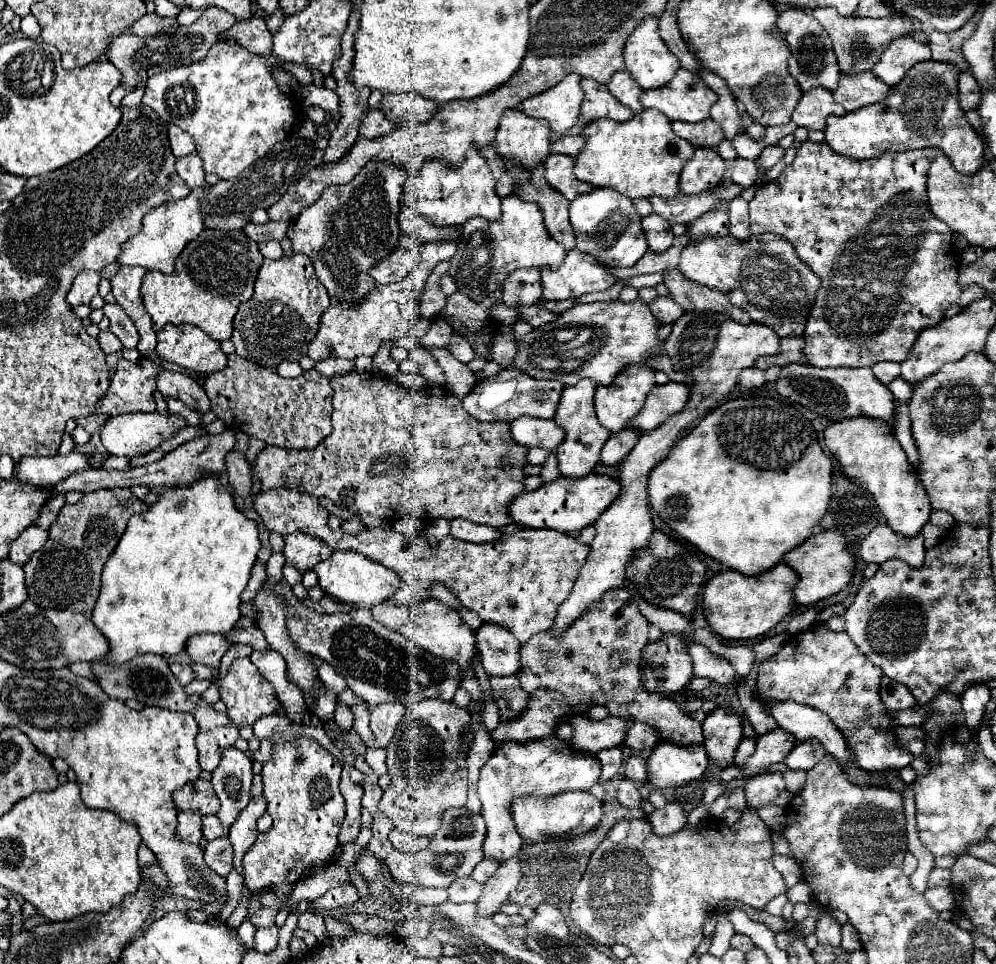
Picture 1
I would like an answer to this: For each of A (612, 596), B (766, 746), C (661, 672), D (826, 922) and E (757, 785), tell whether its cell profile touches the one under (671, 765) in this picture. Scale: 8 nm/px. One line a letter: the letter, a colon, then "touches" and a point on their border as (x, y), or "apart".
A: touches (680, 744)
B: apart
C: apart
D: apart
E: apart

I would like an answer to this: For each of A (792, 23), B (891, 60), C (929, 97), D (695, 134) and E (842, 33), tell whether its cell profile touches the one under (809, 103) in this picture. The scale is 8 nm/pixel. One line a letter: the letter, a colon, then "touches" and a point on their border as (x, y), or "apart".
A: touches (818, 86)
B: apart
C: touches (832, 114)
D: apart
E: apart

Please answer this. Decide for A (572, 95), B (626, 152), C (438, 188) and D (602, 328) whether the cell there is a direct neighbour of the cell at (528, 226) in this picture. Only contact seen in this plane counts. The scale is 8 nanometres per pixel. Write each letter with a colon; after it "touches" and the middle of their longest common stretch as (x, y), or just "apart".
A: apart
B: apart
C: touches (484, 218)
D: apart

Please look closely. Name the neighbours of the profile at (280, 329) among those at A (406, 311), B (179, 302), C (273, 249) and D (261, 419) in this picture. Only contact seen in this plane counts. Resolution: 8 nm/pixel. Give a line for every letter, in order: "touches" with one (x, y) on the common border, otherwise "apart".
A: touches (318, 326)
B: touches (246, 300)
C: touches (273, 259)
D: touches (254, 362)

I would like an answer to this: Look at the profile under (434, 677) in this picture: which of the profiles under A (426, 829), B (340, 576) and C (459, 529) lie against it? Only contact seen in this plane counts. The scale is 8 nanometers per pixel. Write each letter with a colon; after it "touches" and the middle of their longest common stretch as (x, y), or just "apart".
A: touches (429, 698)
B: touches (361, 607)
C: apart

